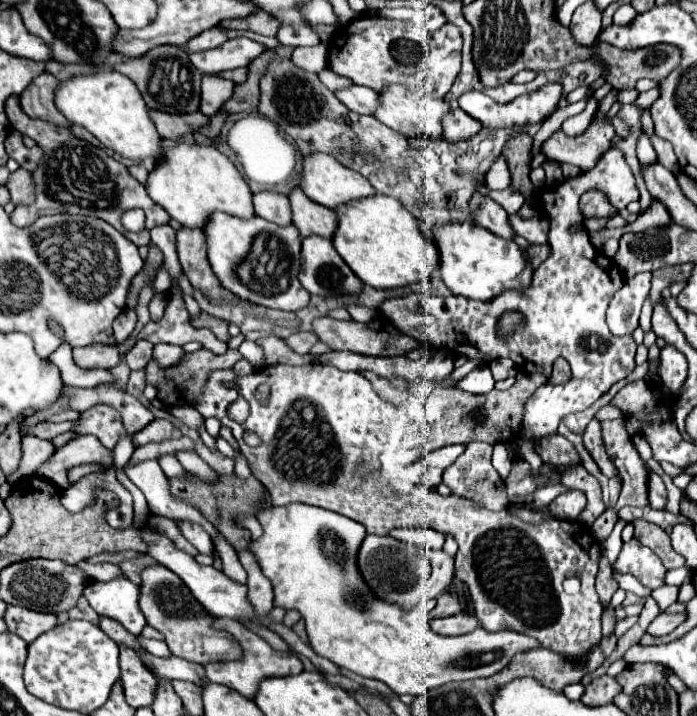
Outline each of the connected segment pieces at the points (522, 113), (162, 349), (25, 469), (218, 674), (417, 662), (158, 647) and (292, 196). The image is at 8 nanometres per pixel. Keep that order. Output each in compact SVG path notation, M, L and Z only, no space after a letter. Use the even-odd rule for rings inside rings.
M548 84L548 86L544 86L544 88L538 90L538 92L532 92L532 94L526 94L526 96L516 98L516 100L510 102L510 104L496 104L496 102L490 100L486 94L472 90L472 92L466 92L466 94L462 94L462 96L458 98L458 106L460 106L464 112L468 112L472 118L480 120L482 124L486 124L486 126L490 126L490 128L500 128L500 126L502 126L502 128L514 128L514 126L524 128L526 124L536 124L536 122L548 118L548 116L558 108L560 92L562 92L562 86L560 86L560 84Z
M156 344L154 346L154 360L162 368L170 368L174 364L180 364L184 354L186 352L180 346L174 346L174 344Z
M24 438L22 440L22 460L17 470L6 476L6 482L13 484L26 476L32 476L34 468L38 468L38 464L42 464L42 460L46 460L48 456L52 456L54 446L48 440L38 440L38 438Z
M216 618L212 624L214 624L214 628L232 634L234 640L240 642L242 658L236 660L236 662L210 662L210 664L206 664L204 670L206 670L206 678L210 682L224 684L224 686L240 692L246 698L254 698L254 694L258 690L258 684L264 678L270 678L270 676L290 676L290 674L300 674L302 672L302 662L300 662L300 658L296 654L292 654L292 652L278 652L278 650L270 648L258 634L254 634L252 630L248 630L240 622L236 622L232 618Z
M288 504L262 510L256 518L264 534L258 540L252 540L248 550L254 554L262 574L272 582L276 606L282 606L286 610L298 610L302 614L302 618L306 620L308 642L316 654L364 678L376 678L396 694L418 696L424 694L428 688L438 688L440 684L452 680L490 678L496 672L500 672L506 664L510 664L510 660L518 652L522 654L540 648L538 640L532 640L530 636L518 634L514 630L488 632L478 626L474 632L462 636L440 636L432 632L428 616L416 610L402 610L398 604L390 604L376 598L374 592L370 592L370 586L362 580L356 560L358 548L366 538L366 528L342 514L334 514L330 510L306 504ZM322 532L334 532L338 536L336 542L342 540L342 548L322 548Z
M136 636L136 638L138 638L138 644L140 644L146 652L150 652L150 654L154 654L154 656L160 656L160 658L170 656L170 650L168 650L168 646L166 646L164 642L160 642L160 640L148 640L148 638L144 638L144 636Z
M294 186L288 194L290 208L292 208L292 224L298 228L302 236L322 236L322 238L332 238L336 230L336 214L312 202L300 186Z

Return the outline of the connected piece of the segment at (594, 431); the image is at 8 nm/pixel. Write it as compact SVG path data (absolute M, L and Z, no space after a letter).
M592 420L592 422L586 426L586 432L584 432L584 448L590 452L590 456L594 458L594 462L596 462L606 474L616 476L616 470L614 470L610 458L606 456L606 448L604 448L604 442L602 442L602 430L600 430L600 422L598 422L598 420Z

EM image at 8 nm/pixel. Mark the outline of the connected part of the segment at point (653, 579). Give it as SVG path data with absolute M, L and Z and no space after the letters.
M636 538L622 544L620 556L614 562L614 570L636 576L650 590L664 584L664 572L666 572L660 558L650 548L640 544Z

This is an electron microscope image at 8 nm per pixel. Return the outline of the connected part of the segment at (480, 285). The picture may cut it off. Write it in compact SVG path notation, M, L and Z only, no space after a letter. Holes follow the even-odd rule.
M450 222L444 226L422 226L426 238L434 240L440 254L440 278L452 290L452 294L468 296L474 300L492 300L504 290L526 288L532 278L532 266L526 260L524 252L512 242L486 232L486 228L472 226L470 222ZM518 278L518 282L514 282Z

